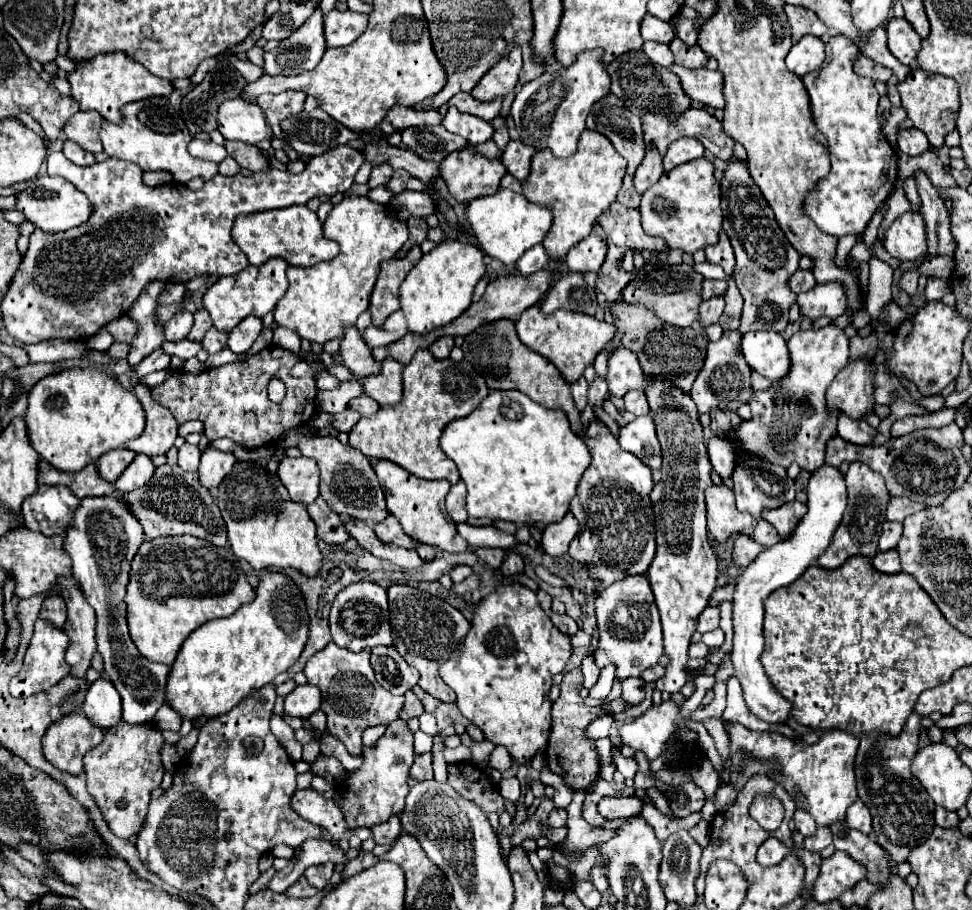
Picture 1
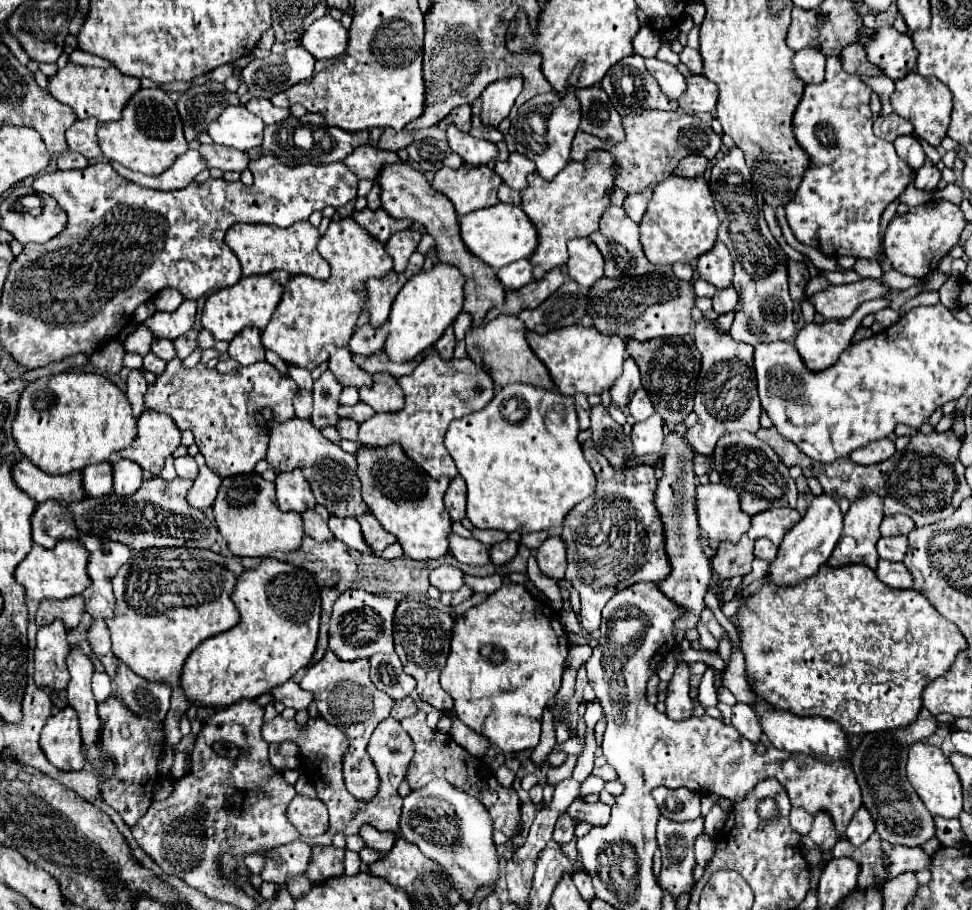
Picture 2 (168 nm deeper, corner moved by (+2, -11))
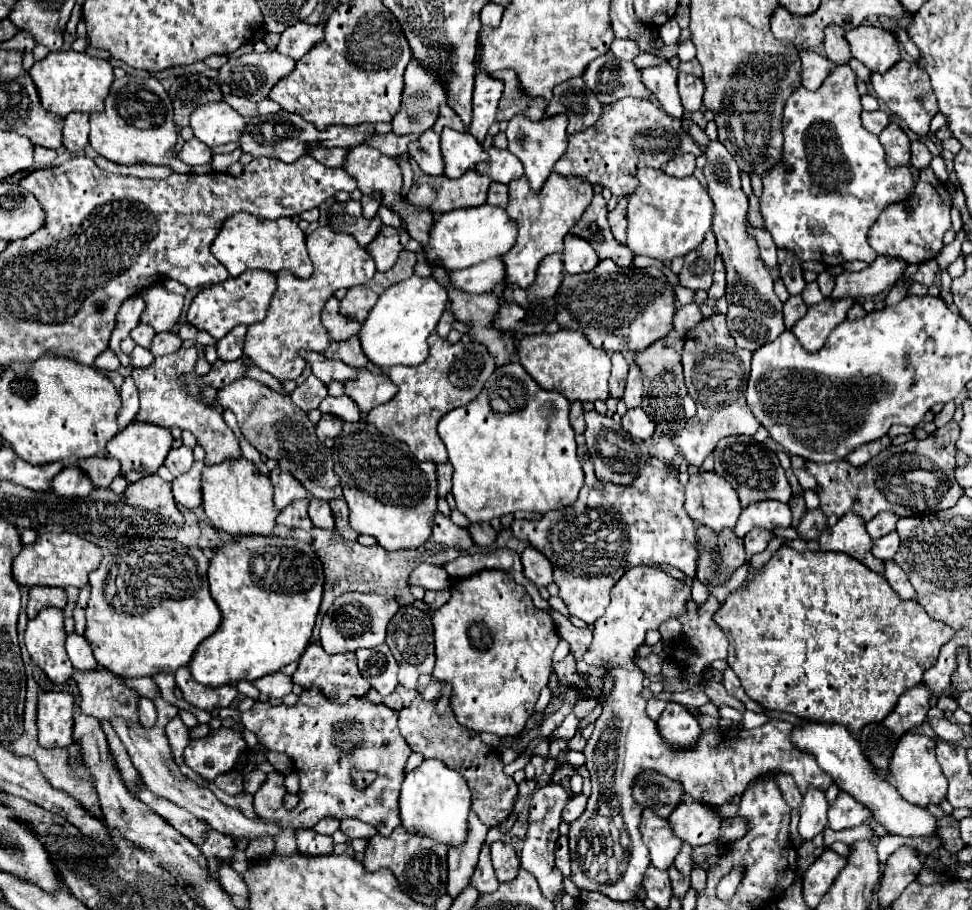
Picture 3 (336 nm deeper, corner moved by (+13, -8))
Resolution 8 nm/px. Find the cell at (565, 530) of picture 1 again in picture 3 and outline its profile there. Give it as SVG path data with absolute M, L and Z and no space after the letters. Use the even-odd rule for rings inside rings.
M526 546L526 550L522 552L522 566L526 578L538 588L548 586L552 582L552 564L534 546Z

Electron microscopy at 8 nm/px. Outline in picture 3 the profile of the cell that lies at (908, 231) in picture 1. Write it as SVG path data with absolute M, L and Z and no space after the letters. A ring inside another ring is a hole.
M930 168L920 170L920 180L916 184L914 196L910 200L890 204L890 208L886 208L878 216L878 220L868 232L868 244L876 250L876 254L898 258L906 264L928 262L936 258L936 254L944 246L942 238L944 238L944 232L950 228L950 208L952 208L952 202L944 184L936 180Z

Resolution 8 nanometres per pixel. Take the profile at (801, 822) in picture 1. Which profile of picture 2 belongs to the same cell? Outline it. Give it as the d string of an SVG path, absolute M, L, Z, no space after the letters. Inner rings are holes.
M793 807L793 811L791 811L791 823L793 823L793 829L799 835L807 835L811 831L813 815L809 815L803 807Z

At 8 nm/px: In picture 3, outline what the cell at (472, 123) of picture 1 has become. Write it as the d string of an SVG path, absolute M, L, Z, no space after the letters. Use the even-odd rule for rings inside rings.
M450 128L442 130L442 154L446 162L444 176L448 178L458 178L466 170L476 168L478 162L488 160L486 150L480 146L478 140L474 140L474 136Z

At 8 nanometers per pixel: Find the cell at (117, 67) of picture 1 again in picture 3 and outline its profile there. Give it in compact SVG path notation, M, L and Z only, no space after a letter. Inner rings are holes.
M50 52L44 60L36 62L30 70L30 76L38 88L42 106L58 116L68 116L70 112L102 112L106 92L110 92L110 84L114 82L112 66L106 60L90 58L88 54L80 52Z

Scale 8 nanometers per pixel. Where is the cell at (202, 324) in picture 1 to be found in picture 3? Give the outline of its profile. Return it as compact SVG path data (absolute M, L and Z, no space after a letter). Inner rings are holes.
M160 332L154 336L150 352L154 352L154 356L166 356L176 352L180 346L182 346L182 340L174 332Z

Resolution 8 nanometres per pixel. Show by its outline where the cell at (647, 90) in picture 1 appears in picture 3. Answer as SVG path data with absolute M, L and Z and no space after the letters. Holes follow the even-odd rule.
M612 52L594 60L582 78L602 104L614 104L626 96L650 98L650 90L640 80L640 68L634 62L618 60Z

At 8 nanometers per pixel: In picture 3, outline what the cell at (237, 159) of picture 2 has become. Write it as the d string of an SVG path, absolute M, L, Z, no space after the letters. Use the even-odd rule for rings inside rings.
M196 138L184 142L182 150L176 154L176 158L182 160L184 164L188 164L188 166L210 164L212 162L212 156L214 156L214 152L206 144L202 144L200 140L196 140Z

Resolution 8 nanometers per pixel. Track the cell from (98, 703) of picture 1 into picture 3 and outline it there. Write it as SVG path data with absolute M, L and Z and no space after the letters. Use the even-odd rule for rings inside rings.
M70 634L66 638L66 652L68 652L68 658L70 658L70 662L72 662L72 666L76 670L80 670L80 672L92 672L94 668L98 668L98 662L94 660L90 644L86 642L84 636Z

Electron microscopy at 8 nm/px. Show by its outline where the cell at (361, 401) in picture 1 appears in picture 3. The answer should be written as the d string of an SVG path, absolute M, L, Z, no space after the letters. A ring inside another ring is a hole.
M326 396L320 404L320 412L334 414L346 422L358 422L360 420L360 408L348 396L340 396L340 398Z

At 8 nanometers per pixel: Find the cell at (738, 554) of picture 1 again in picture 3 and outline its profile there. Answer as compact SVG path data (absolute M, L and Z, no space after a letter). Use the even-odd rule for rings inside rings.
M700 526L698 538L702 550L698 558L696 576L702 584L724 584L728 576L732 576L732 572L746 562L742 538L738 538L732 530L726 528L720 534L714 534L706 526Z

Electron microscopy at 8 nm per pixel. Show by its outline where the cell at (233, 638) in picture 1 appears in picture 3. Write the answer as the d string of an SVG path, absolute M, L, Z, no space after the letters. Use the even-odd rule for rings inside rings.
M244 536L234 542L224 542L224 546L214 552L210 562L208 582L222 612L222 622L212 636L202 640L194 652L194 660L188 664L194 680L210 688L220 688L226 684L234 686L240 680L254 682L262 676L278 672L290 662L296 662L304 654L322 600L324 582L322 564L308 544L280 536Z

